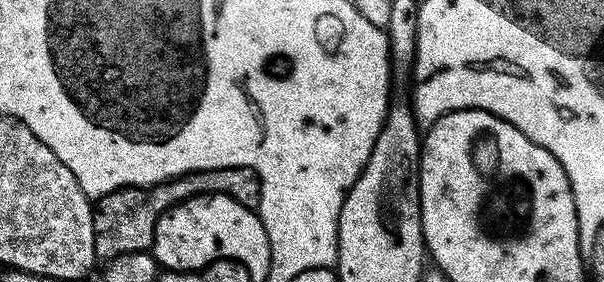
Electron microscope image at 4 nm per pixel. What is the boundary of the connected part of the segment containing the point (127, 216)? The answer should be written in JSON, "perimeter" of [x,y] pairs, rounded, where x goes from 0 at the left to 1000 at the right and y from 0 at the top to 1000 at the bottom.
{"perimeter":[[[354,596],[353,603],[316,610],[310,624],[293,624],[288,638],[267,652],[195,667],[190,681],[179,681],[154,738],[157,755],[154,773],[154,858],[157,862],[159,911],[166,926],[182,929],[192,922],[200,901],[250,894],[257,872],[257,819],[267,759],[273,759],[286,730],[293,730],[321,695],[377,695],[392,716],[399,716],[399,730],[427,741],[432,716],[432,645],[425,613],[416,596]]]}

